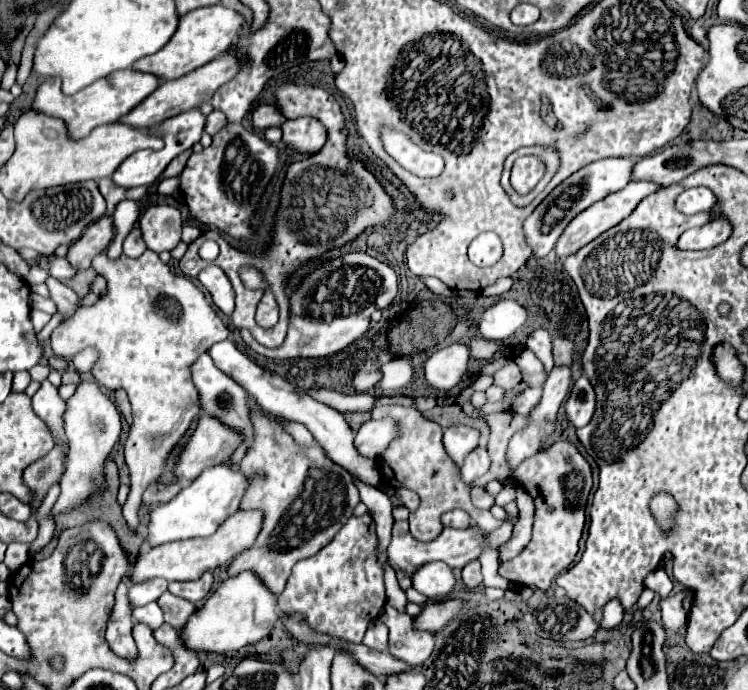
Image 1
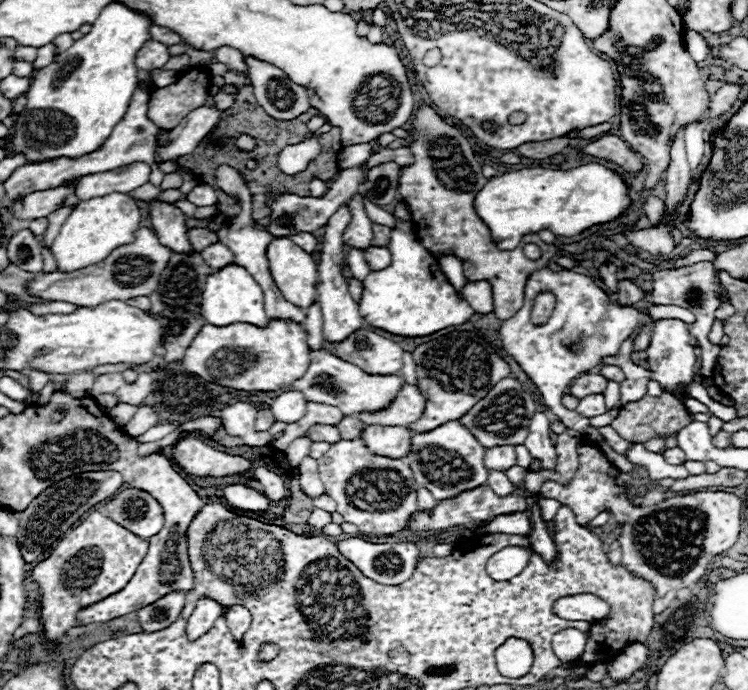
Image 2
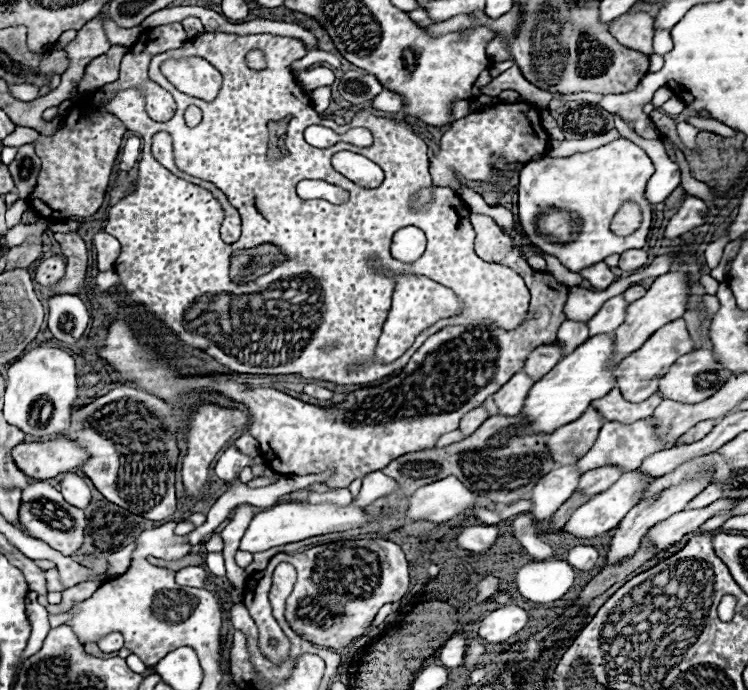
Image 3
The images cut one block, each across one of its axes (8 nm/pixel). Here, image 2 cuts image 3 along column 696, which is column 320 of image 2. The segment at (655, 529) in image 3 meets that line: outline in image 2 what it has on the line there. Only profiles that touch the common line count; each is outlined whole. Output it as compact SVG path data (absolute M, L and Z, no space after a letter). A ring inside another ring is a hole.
M318 508L308 518L308 524L314 526L314 528L318 528L318 530L322 530L322 526L326 526L328 522L330 522L330 514L324 512L324 510L318 510Z

